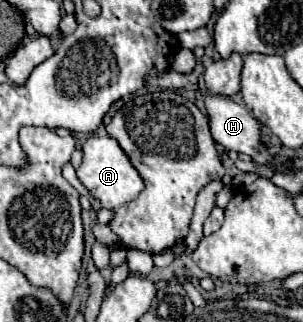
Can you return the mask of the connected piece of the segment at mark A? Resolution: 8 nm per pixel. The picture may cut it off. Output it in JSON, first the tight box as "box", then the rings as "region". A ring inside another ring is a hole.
{"box":[77,134,145,210],"region":[[[107,134],[91,136],[83,142],[83,162],[77,168],[77,176],[89,188],[91,196],[101,200],[103,208],[111,208],[111,210],[131,202],[145,188],[143,178],[139,176],[137,168],[131,164],[125,150],[119,146],[119,142],[115,138],[111,138]]]}

